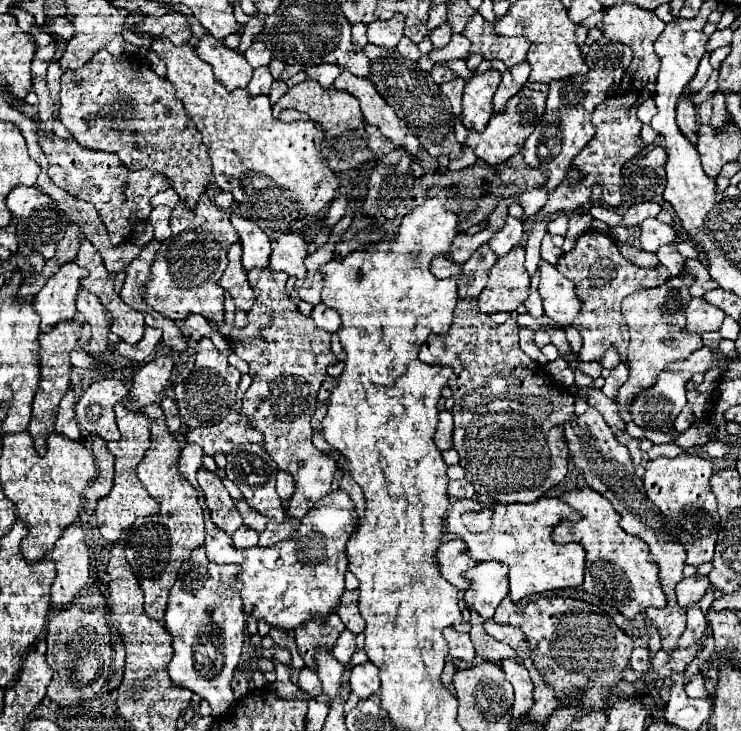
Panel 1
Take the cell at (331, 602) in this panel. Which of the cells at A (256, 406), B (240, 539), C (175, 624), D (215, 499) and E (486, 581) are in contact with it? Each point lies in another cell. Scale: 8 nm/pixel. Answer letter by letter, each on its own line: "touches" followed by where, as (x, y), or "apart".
A: touches (314, 504)
B: touches (241, 548)
C: touches (238, 575)
D: touches (215, 524)
E: apart

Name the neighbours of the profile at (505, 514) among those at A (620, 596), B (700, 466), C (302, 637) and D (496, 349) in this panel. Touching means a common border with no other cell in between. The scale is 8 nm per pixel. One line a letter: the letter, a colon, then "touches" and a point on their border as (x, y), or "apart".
A: touches (571, 541)
B: apart
C: apart
D: touches (523, 502)

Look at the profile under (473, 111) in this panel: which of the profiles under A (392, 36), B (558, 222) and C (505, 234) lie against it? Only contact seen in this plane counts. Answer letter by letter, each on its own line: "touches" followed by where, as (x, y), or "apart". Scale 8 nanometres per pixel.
A: apart
B: apart
C: apart

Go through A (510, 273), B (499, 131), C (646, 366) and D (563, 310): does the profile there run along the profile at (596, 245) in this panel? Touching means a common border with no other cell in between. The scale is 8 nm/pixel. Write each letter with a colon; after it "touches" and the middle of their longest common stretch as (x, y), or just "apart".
A: apart
B: apart
C: touches (623, 316)
D: touches (575, 291)

